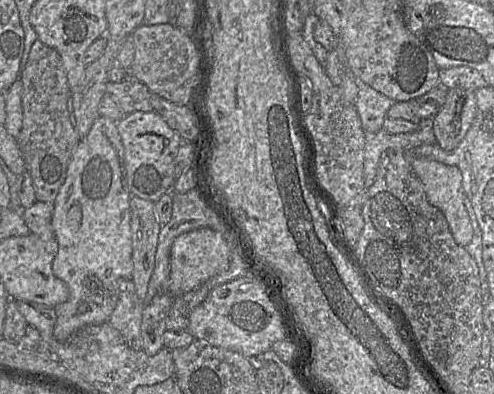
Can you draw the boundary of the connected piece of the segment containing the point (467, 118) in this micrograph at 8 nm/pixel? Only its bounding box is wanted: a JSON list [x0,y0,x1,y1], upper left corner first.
[431,89,475,151]

